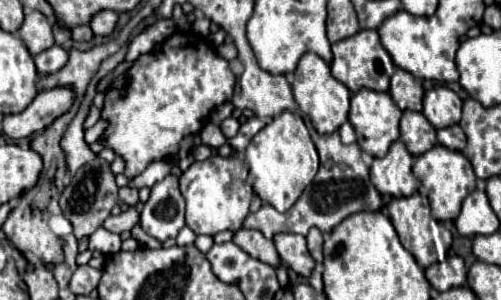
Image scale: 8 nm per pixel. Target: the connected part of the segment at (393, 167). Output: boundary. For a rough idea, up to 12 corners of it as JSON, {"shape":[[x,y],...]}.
{"shape":[[400,140],[374,158],[370,180],[382,196],[414,194],[414,156]]}

